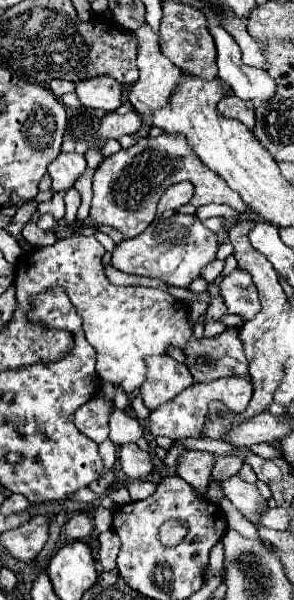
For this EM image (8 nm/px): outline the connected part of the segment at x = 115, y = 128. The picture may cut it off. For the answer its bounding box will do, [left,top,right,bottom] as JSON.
[75,111,143,155]

